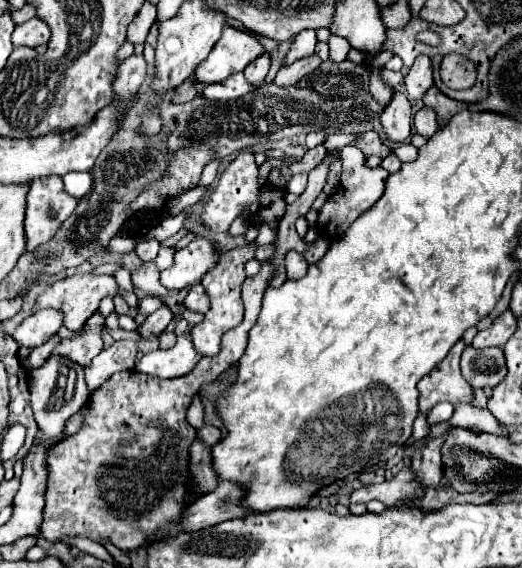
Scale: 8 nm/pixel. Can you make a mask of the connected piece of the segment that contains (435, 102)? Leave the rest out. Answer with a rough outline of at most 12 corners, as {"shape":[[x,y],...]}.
{"shape":[[436,86],[422,98],[438,114],[444,126],[456,112],[460,102],[450,100]]}

